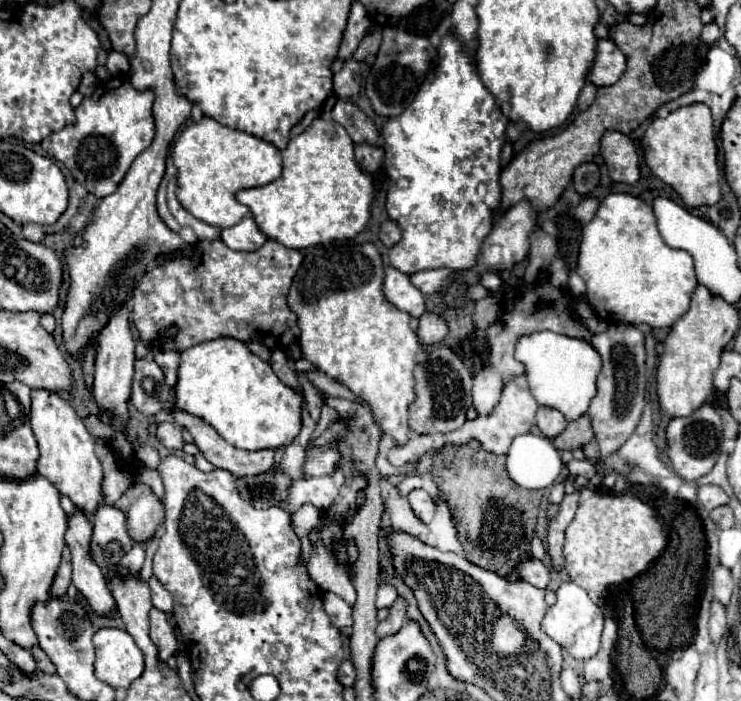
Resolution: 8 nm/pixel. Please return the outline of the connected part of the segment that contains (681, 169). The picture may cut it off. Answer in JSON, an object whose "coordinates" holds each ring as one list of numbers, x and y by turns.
{"coordinates":[[692,104,672,110,666,118,654,118,642,138,644,160,652,174,672,186,688,208,714,206,720,200,718,148,708,106]]}

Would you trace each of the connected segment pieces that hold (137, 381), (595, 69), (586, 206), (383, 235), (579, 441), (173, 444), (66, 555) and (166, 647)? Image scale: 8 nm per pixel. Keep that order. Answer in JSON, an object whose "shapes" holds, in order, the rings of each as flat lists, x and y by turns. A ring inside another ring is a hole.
{"shapes":[[[152,358,136,360,130,402,142,414,158,414,170,398,172,388,164,382,162,368]],[[610,38,598,40,596,60,588,74,588,80,598,88,612,86,620,80,620,74,624,74,624,70,626,70,626,58,620,52,620,48]],[[582,198,582,202,576,208,576,220,590,222,596,214,596,206,600,206,598,198]],[[386,220,382,226,380,226,380,240,384,246,394,246,398,240,400,240,402,232,398,228,398,224,394,220]],[[588,414,580,416,576,422,568,422,566,430,562,434,558,434,552,444,558,450,574,450,574,448,582,448,584,444,588,444,594,438,592,432,592,420]],[[172,422,158,424,156,436,158,436,158,440,160,440,168,450,182,450,182,448,184,448,182,430,180,430,176,424,172,424]],[[64,546,62,562,60,562,56,578,52,582,52,596,64,596,70,582,72,582,72,562,70,562,70,550,68,550,68,546]],[[156,608,150,610,150,638,158,648,158,660,166,662,170,656,178,656,178,638,174,634,168,616]]]}

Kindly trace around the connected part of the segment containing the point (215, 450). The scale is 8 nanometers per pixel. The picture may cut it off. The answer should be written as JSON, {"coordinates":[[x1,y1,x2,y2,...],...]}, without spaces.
{"coordinates":[[172,410,174,414,174,422,180,426,180,428,186,428,192,438,194,438,194,444,200,448,200,452,204,454,204,458,208,462,212,462,216,468,222,468,222,470,228,470,236,476,254,476,254,474,262,474,262,472,268,472,274,464,276,464,276,454,278,450,258,450,258,452,248,452,248,450,238,450,234,448,232,444,228,444,210,424,206,424,202,418,198,416,192,416,188,412,182,412,182,410]]}

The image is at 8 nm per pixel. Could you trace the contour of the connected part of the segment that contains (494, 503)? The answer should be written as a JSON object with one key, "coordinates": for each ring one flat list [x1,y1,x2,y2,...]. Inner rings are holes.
{"coordinates":[[470,440,468,444,446,444,434,456,432,476,452,508,466,558,472,564,510,580,518,570,518,564,532,556,530,542,536,534,536,514,542,490,526,490,512,482,506,474,504,460,506,456,484,452,476,440]]}

